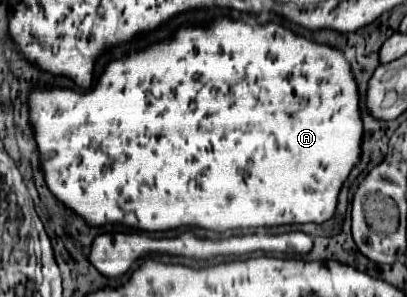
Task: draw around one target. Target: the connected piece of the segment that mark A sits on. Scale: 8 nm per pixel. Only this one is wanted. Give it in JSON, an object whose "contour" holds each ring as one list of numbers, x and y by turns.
{"contour":[[215,17,211,19,207,25,199,25,193,27,189,23,183,23,175,29,175,33,169,39,151,43,139,51,135,51,133,55,121,57,121,59,111,59,105,67,103,73,99,75,97,83,89,89,89,91,77,91,71,87,31,87,29,91,29,123,33,129,33,137,37,141,37,151,39,151,39,159,41,159,41,169,43,169,43,177,45,177,45,185,47,189,53,193,53,197,63,203,67,209,71,209,75,215,79,215,89,227,103,227,103,225,125,225,131,229,139,229,139,231,151,231,151,233,159,233,159,231,173,231,177,227,201,227,201,229,211,229,215,233,225,233,225,231,235,231,235,229,259,229,259,227,281,227,281,225,295,225,295,223,325,223,329,219,333,219,335,211,337,211,337,201,339,201,339,191,343,187,343,183,347,181,349,173,361,163,361,155,363,155,363,107,359,105,359,87,357,81,353,77,353,69,351,69,351,61,345,57,343,51,327,45,327,43,315,43,303,35,293,33,289,27,279,25,279,23,255,23,249,25,245,21,237,21,237,19,229,19,229,17]]}

